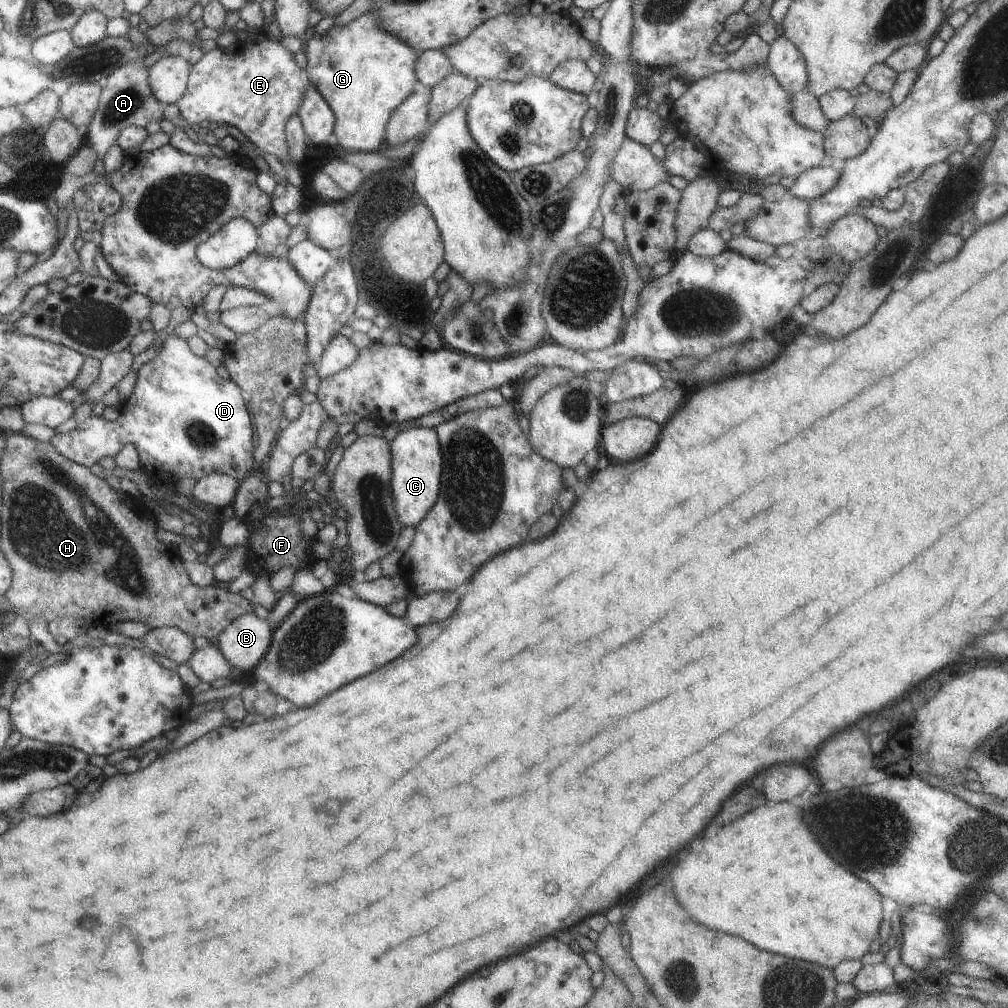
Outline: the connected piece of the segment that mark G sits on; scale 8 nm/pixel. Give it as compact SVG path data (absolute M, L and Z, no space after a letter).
M370 11L342 28L333 25L324 36L314 36L304 43L301 57L305 73L335 115L336 124L332 134L337 142L332 147L334 150L352 153L375 152L384 148L386 126L394 110L420 86L416 78L416 60L420 54L420 51L382 30L378 26L378 16L370 14Z

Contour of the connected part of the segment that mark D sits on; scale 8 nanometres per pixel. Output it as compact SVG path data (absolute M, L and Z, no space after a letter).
M172 333L166 336L160 353L139 368L132 394L120 406L119 416L114 422L91 415L72 431L55 434L49 442L61 456L88 468L101 458L116 457L126 444L133 444L140 456L140 469L150 476L164 469L179 479L193 478L198 481L211 473L223 473L244 482L248 472L255 467L254 430L242 390L230 379L222 379L217 368L188 347L186 339Z

